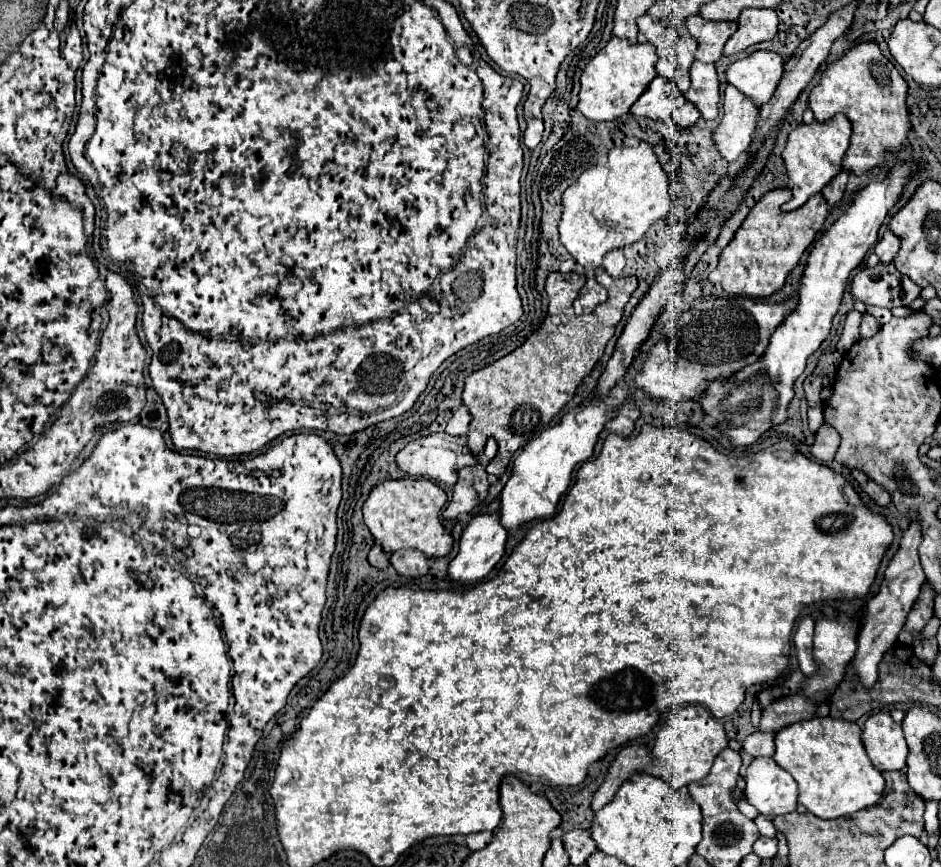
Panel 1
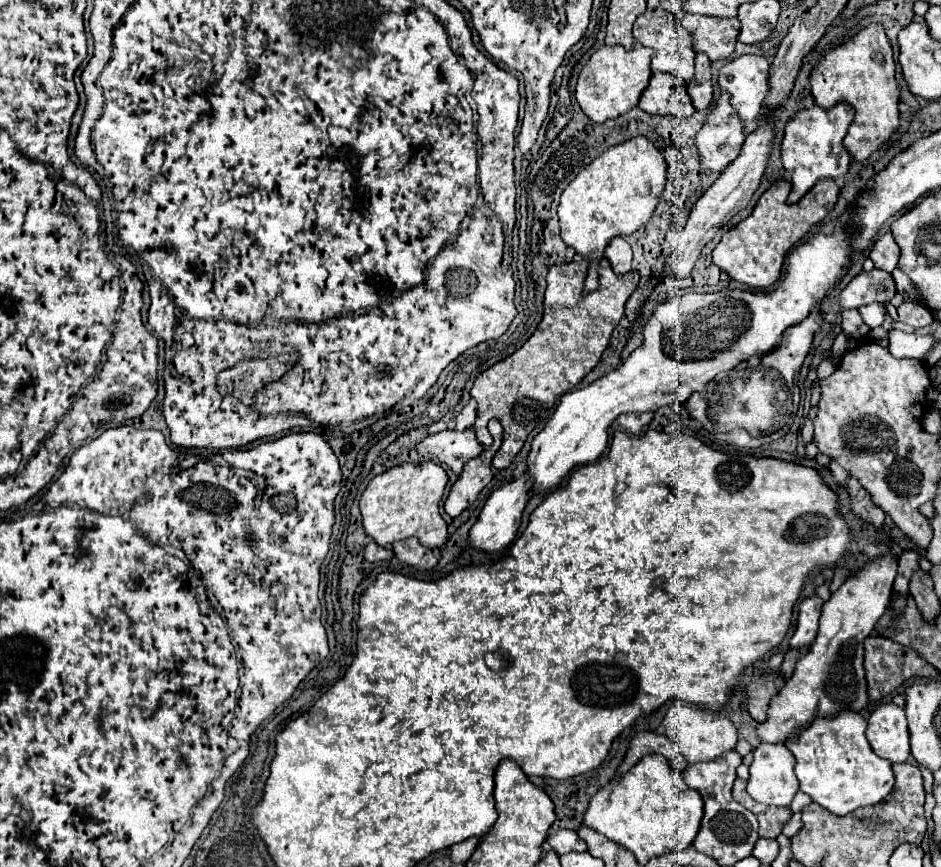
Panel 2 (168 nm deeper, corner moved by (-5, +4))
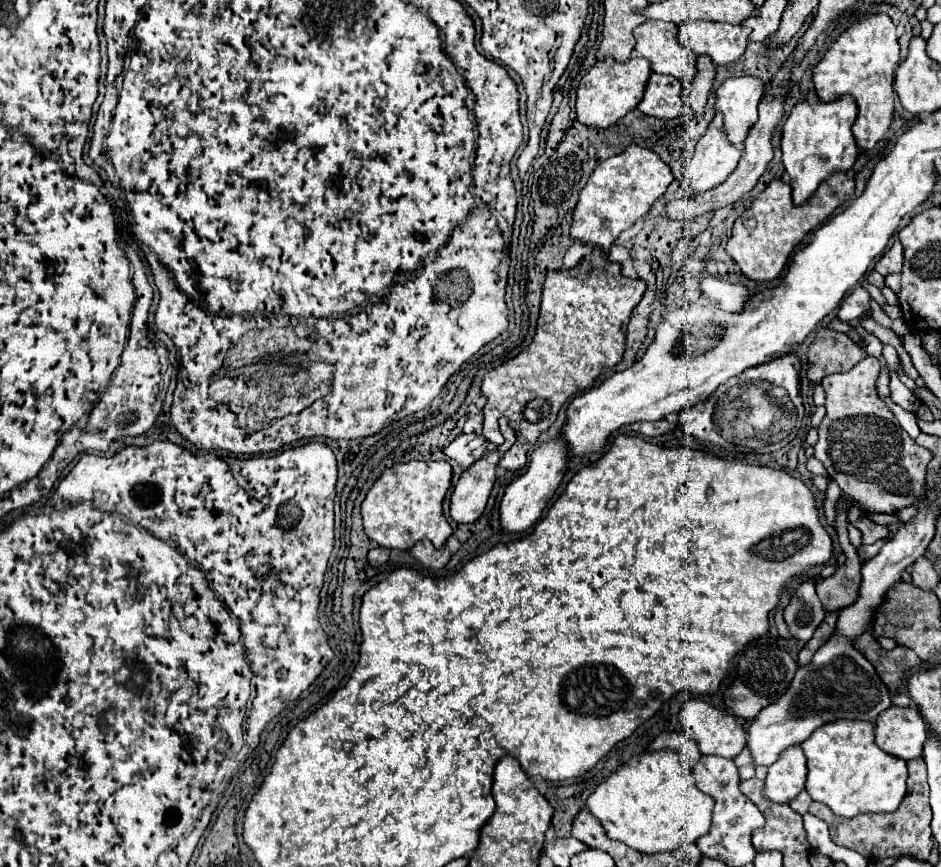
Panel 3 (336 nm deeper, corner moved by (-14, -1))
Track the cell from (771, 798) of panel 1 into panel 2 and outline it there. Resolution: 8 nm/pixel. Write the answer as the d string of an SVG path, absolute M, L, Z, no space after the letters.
M760 744L750 764L748 794L762 804L790 806L798 792L794 756L784 744Z

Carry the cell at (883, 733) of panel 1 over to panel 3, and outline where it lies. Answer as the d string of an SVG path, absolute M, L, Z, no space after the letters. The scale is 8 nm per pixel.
M891 705L889 709L885 709L877 721L875 721L875 741L877 745L887 751L889 755L901 757L903 761L909 759L917 759L923 753L923 741L925 741L925 723L921 719L921 715L913 709L913 707L895 707Z

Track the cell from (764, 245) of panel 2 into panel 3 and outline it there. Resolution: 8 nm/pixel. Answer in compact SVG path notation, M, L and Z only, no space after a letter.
M833 173L829 175L817 191L801 205L793 205L789 195L789 185L781 179L773 179L763 193L757 195L757 199L751 203L749 209L741 217L737 217L733 235L727 243L727 253L733 257L733 261L741 267L741 273L753 281L773 281L793 247L813 229L817 229L827 217L835 213L839 205L843 205L855 191L855 179L847 173Z

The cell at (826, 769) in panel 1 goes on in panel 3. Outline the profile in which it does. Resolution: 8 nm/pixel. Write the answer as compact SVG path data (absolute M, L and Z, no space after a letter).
M839 719L815 729L815 733L801 745L809 769L805 791L813 801L829 805L839 817L853 819L863 813L895 811L905 797L905 761L879 749L873 731L873 723Z

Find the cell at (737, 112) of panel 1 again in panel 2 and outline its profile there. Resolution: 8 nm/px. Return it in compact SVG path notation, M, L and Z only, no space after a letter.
M724 92L714 110L708 114L702 130L696 136L702 166L712 172L722 172L738 156L744 144L744 124Z

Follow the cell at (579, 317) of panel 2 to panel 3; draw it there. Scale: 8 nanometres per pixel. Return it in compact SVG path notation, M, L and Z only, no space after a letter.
M595 249L593 253L583 257L581 263L573 269L561 269L561 271L547 273L547 279L543 283L537 331L535 331L533 341L517 357L491 369L485 375L483 387L481 387L481 393L487 397L487 403L483 409L485 439L501 439L499 425L497 425L499 417L507 417L509 425L517 433L517 443L501 457L499 467L511 469L511 471L523 469L527 463L529 449L535 447L539 435L543 431L547 431L549 425L557 419L557 413L563 407L563 403L569 397L591 389L593 381L599 377L601 371L611 369L621 361L621 357L625 353L625 333L627 333L629 317L631 317L633 309L639 305L643 293L645 293L645 283L641 279L623 277L619 271L619 265L611 263L605 255L601 255L599 249Z

